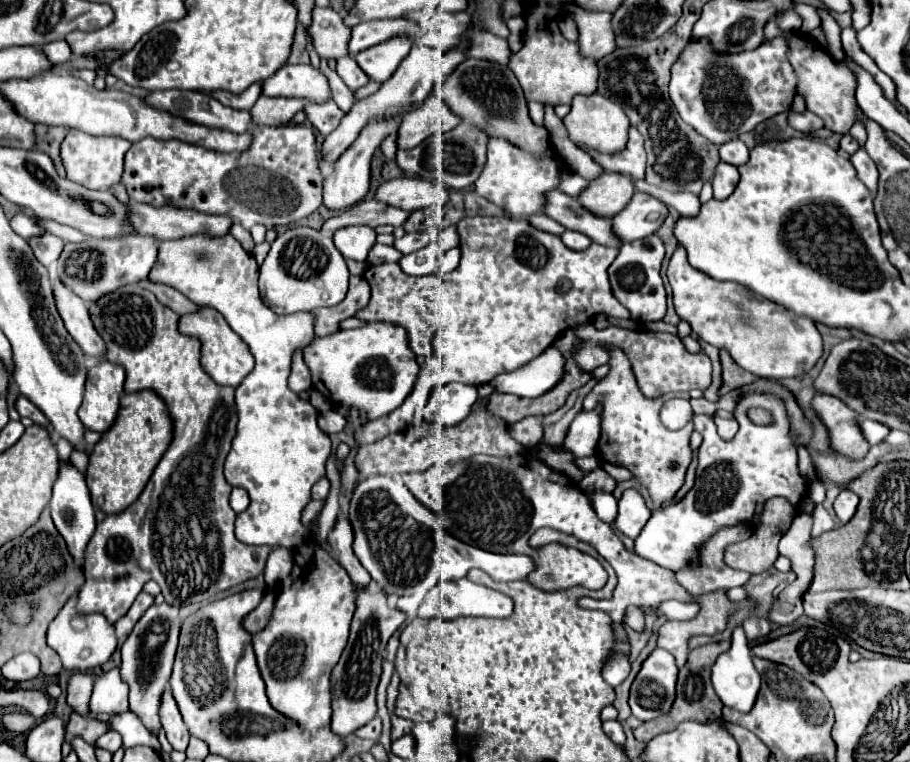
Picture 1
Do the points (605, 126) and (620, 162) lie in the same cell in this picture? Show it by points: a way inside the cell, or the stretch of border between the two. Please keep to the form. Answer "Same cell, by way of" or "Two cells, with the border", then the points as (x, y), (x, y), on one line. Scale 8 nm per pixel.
Two cells, with the border (578, 146), (580, 144), (587, 146), (590, 150), (594, 150), (594, 152), (601, 155), (620, 153), (627, 146), (630, 126)

